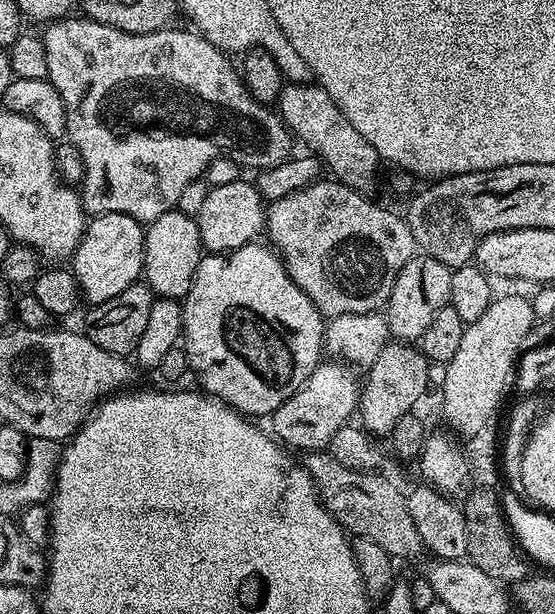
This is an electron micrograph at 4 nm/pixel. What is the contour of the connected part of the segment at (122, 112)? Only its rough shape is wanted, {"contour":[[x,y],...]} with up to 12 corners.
{"contour":[[46,24],[88,212],[152,223],[287,124],[198,30]]}

